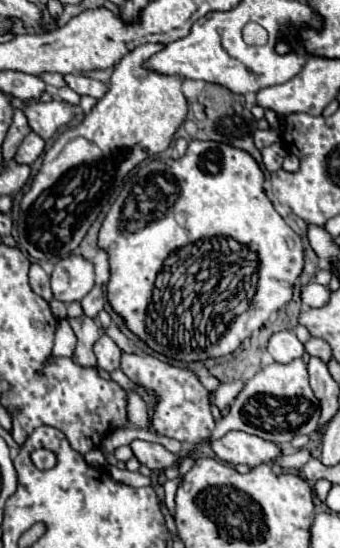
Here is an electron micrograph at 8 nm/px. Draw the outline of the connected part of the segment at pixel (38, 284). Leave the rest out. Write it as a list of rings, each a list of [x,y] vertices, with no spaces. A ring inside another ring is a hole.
[[[31,264],[29,284],[31,284],[33,292],[39,294],[43,300],[47,300],[47,302],[53,300],[53,292],[51,292],[51,286],[49,286],[49,276],[45,274],[45,270],[39,264]]]

